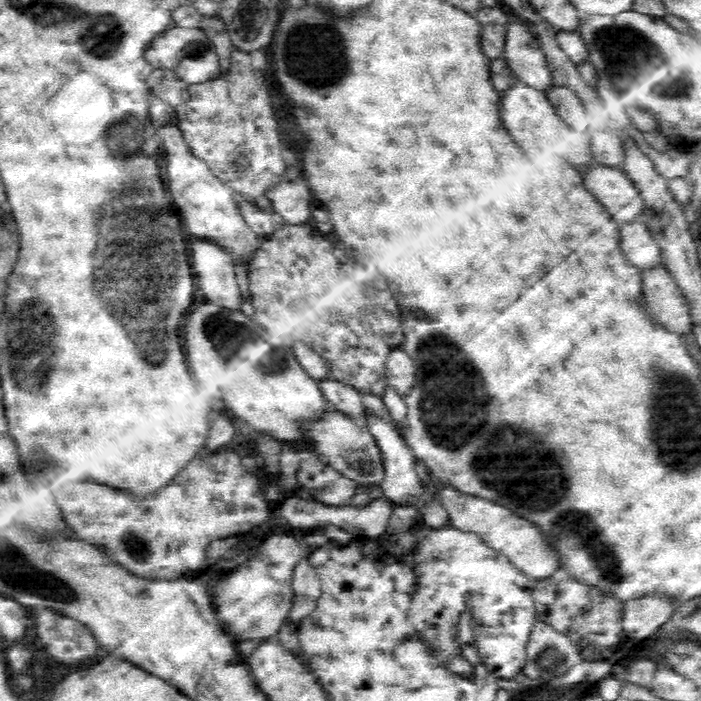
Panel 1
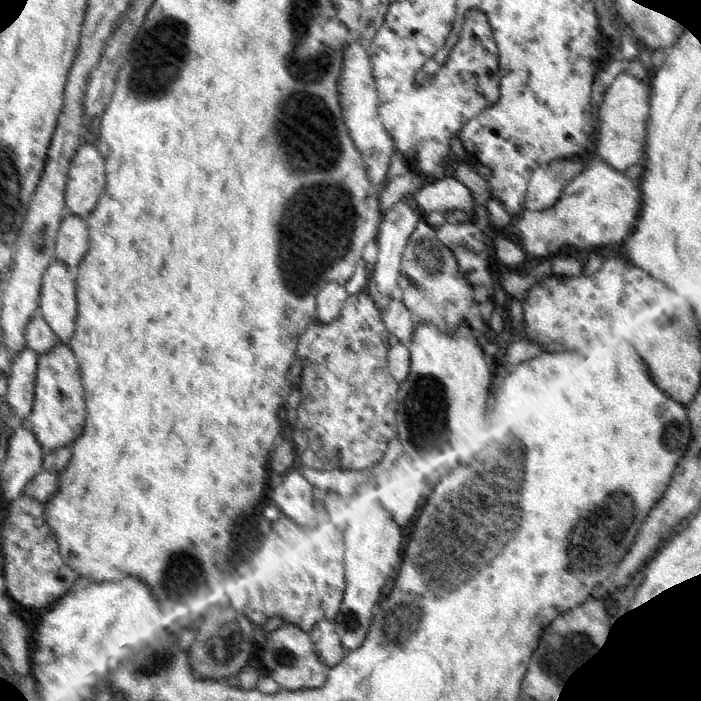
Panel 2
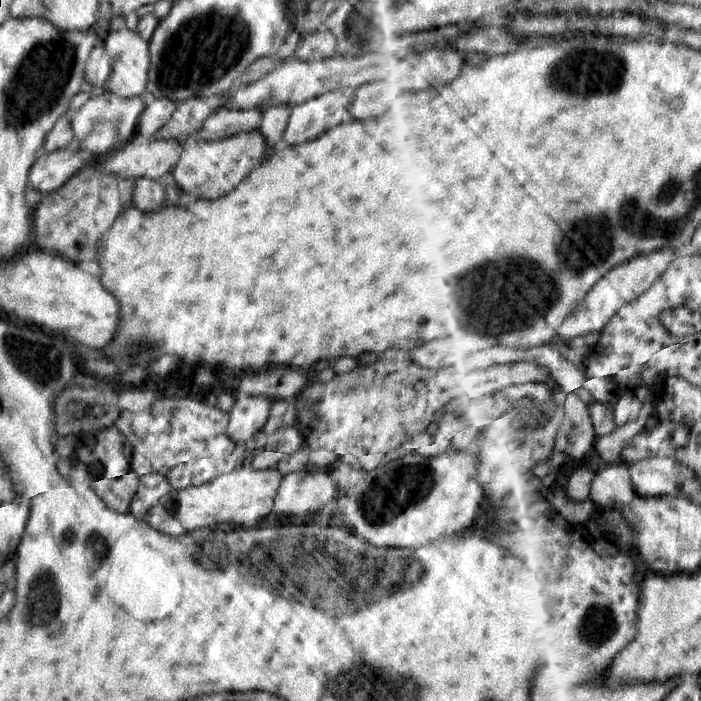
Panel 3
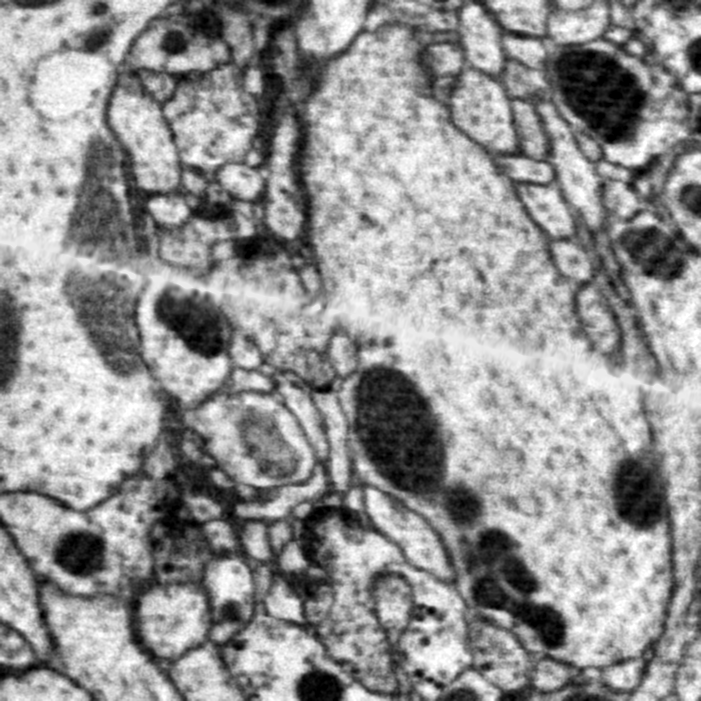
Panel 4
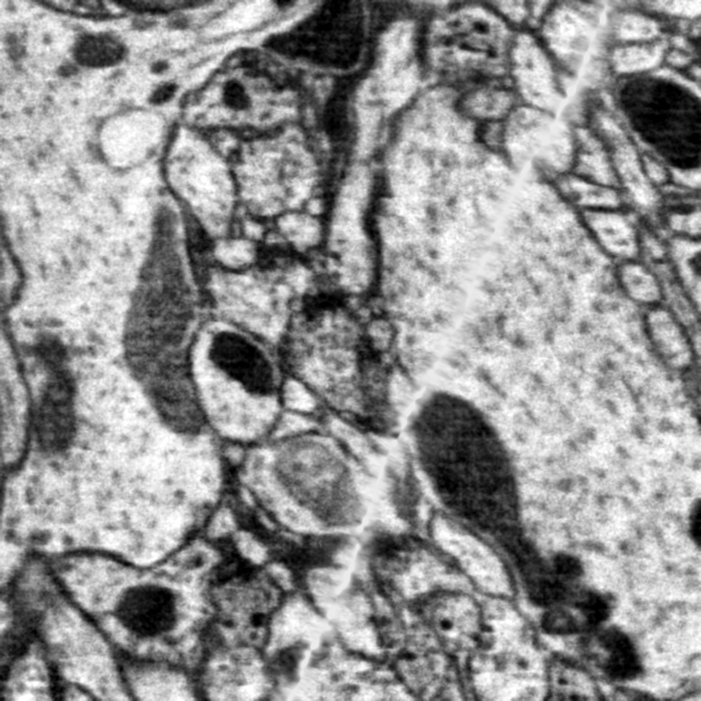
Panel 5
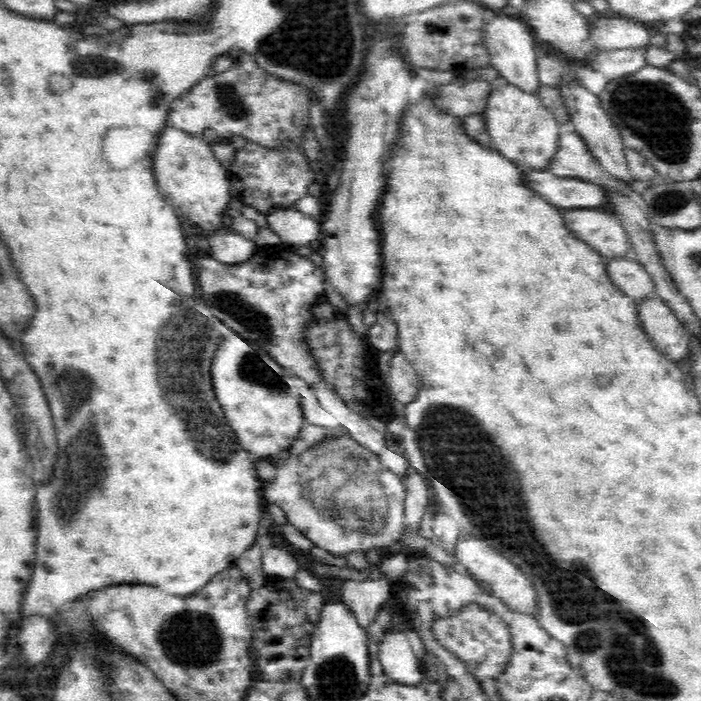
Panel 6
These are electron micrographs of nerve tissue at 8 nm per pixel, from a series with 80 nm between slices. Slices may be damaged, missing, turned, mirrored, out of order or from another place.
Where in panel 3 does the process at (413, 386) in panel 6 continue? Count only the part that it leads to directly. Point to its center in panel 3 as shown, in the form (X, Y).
(443, 352)

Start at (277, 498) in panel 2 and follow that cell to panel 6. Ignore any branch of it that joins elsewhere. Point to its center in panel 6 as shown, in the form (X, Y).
(298, 231)

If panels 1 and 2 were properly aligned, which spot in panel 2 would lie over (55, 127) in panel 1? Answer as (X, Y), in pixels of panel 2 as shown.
(441, 687)

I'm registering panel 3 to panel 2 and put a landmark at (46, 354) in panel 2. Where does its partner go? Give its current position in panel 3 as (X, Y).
(267, 128)

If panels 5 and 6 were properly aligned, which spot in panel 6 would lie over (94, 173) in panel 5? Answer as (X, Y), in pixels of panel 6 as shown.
(90, 186)

